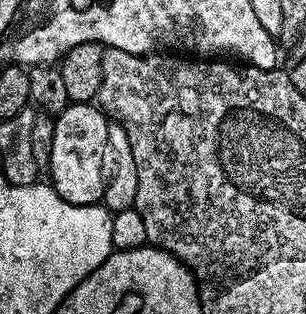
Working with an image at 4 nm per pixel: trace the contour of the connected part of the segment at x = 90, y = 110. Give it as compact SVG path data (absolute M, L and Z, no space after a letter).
M70 103L54 119L54 141L48 175L54 190L67 202L96 204L104 197L109 125L106 113L92 103Z

